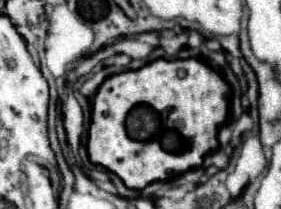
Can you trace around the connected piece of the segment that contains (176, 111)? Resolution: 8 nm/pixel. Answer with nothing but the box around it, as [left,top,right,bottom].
[87,59,229,189]

